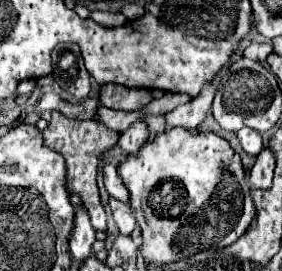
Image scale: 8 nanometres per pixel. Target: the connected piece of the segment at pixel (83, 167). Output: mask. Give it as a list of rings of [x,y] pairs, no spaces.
[[[52,111],[52,119],[48,121],[48,127],[42,133],[44,133],[44,143],[48,147],[56,149],[58,153],[62,153],[64,159],[66,159],[68,191],[70,193],[78,193],[82,197],[82,201],[84,201],[84,205],[88,209],[92,227],[96,231],[106,229],[106,211],[104,211],[102,203],[100,203],[100,193],[98,193],[98,187],[96,187],[96,175],[98,175],[96,171],[98,171],[98,163],[100,163],[102,155],[106,151],[110,151],[118,143],[120,133],[104,127],[102,123],[98,123],[94,119],[90,119],[90,121],[68,119],[58,111]]]

